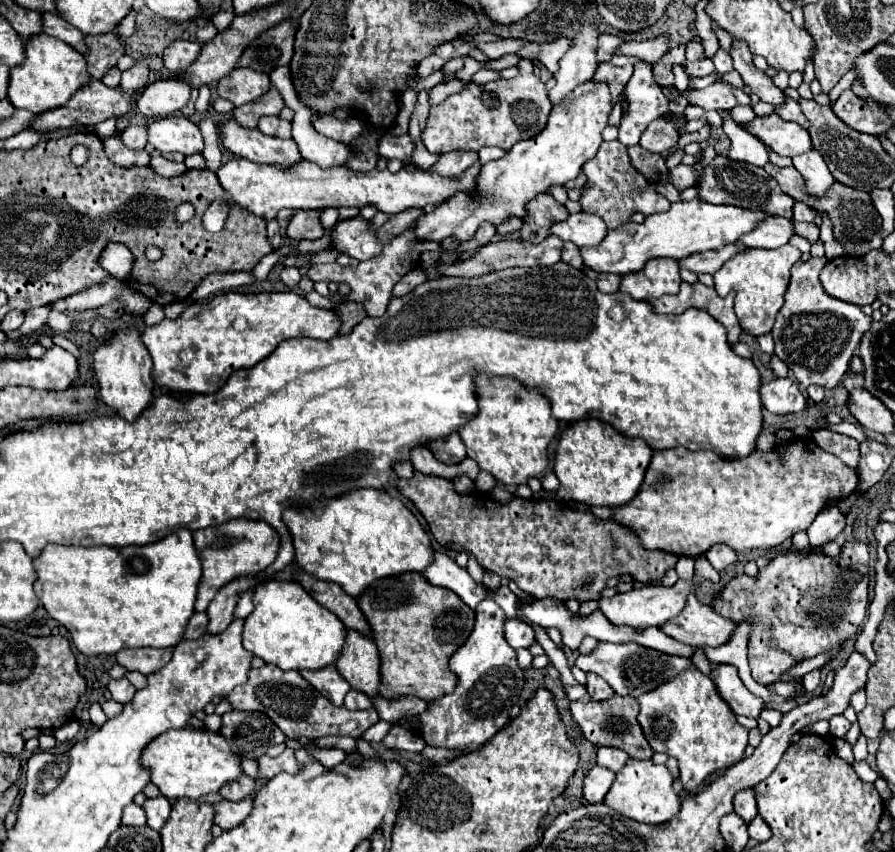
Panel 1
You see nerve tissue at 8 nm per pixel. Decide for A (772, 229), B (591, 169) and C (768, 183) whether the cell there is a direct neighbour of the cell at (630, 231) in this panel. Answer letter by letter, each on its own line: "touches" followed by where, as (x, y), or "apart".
A: touches (752, 228)
B: touches (659, 212)
C: touches (733, 205)

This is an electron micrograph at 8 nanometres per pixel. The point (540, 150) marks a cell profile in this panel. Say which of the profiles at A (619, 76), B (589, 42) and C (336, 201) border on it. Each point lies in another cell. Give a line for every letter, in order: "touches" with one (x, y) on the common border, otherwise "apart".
A: touches (608, 87)
B: touches (572, 91)
C: touches (464, 193)

